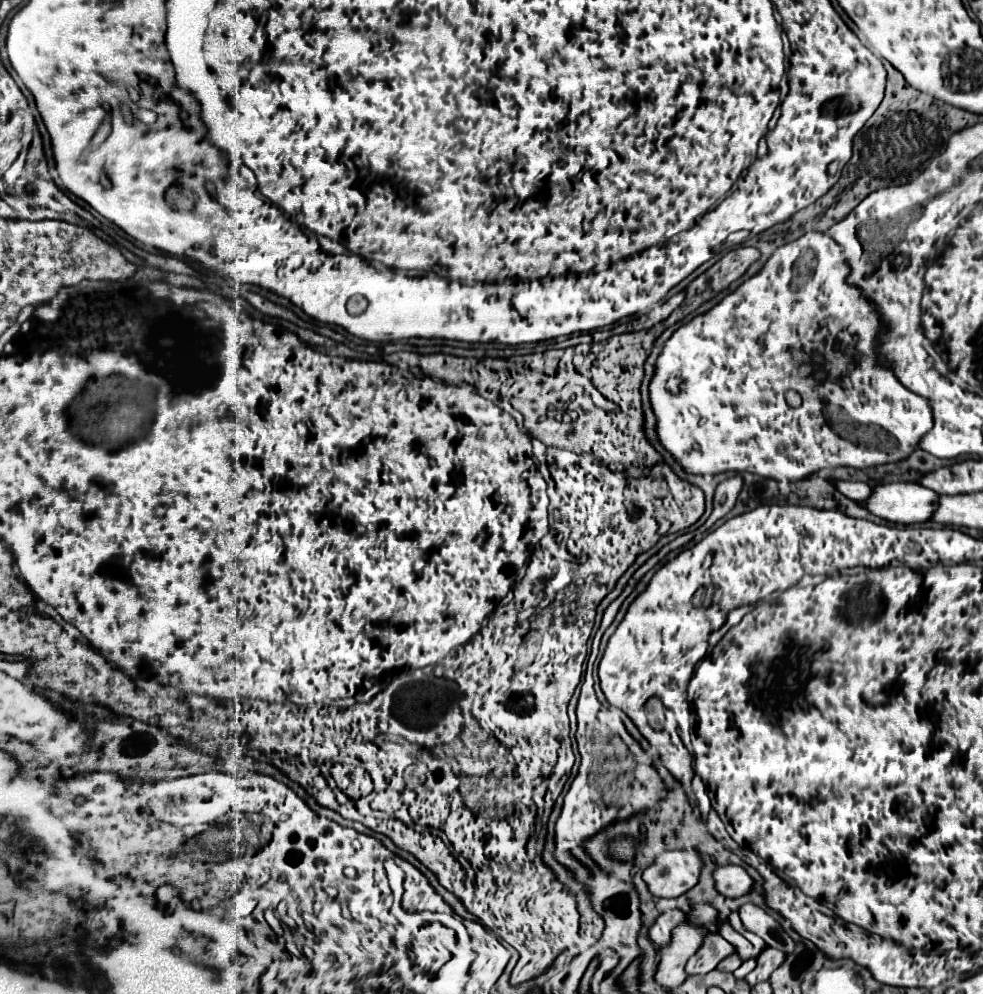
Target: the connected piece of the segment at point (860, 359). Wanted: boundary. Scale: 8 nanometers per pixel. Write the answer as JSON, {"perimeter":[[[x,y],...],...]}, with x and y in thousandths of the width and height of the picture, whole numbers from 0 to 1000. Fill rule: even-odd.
{"perimeter":[[[822,233],[816,239],[812,239],[806,245],[800,245],[791,249],[785,260],[779,264],[779,268],[763,282],[759,282],[751,292],[741,296],[730,308],[726,308],[722,314],[708,318],[694,330],[690,330],[684,340],[678,344],[678,350],[673,358],[669,360],[667,366],[667,378],[661,386],[661,400],[663,400],[663,410],[669,421],[669,439],[671,445],[684,455],[684,459],[704,477],[732,477],[732,475],[767,475],[771,479],[787,481],[787,483],[816,483],[836,471],[842,469],[867,469],[867,471],[885,471],[885,469],[895,469],[903,465],[914,465],[918,461],[924,461],[932,449],[938,437],[942,437],[948,431],[948,410],[942,400],[936,400],[934,396],[922,392],[911,378],[903,370],[893,370],[891,366],[891,344],[892,339],[899,331],[899,326],[893,322],[891,312],[887,310],[885,304],[875,302],[875,292],[861,286],[859,280],[863,278],[863,266],[859,264],[857,252],[852,245],[846,243],[844,237],[836,233]],[[848,354],[852,362],[861,362],[859,368],[846,369],[840,366],[839,358]],[[800,392],[810,392],[816,396],[816,408],[814,410],[804,409],[799,402]]]}

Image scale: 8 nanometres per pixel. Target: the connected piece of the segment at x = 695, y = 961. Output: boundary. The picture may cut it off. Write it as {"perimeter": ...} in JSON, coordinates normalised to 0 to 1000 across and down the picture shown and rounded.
{"perimeter":[[[720,940],[716,944],[716,950],[712,952],[712,956],[700,966],[698,979],[700,981],[719,980],[730,972],[732,966],[737,966],[739,962],[743,962],[745,956],[747,956],[747,952],[741,950],[734,942]]]}

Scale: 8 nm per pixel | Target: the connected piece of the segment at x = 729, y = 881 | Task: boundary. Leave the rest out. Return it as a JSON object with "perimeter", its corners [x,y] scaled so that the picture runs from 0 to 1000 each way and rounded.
{"perimeter":[[[747,869],[730,871],[724,877],[724,883],[726,883],[726,893],[739,903],[753,903],[759,897],[763,897],[765,891],[765,883],[757,877],[757,873]]]}

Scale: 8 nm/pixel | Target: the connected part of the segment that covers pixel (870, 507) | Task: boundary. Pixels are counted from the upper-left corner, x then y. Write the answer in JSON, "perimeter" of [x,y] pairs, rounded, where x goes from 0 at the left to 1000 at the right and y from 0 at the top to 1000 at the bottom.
{"perimeter":[[[932,485],[891,487],[887,499],[875,507],[889,519],[914,527],[942,525],[952,513],[954,497]]]}

